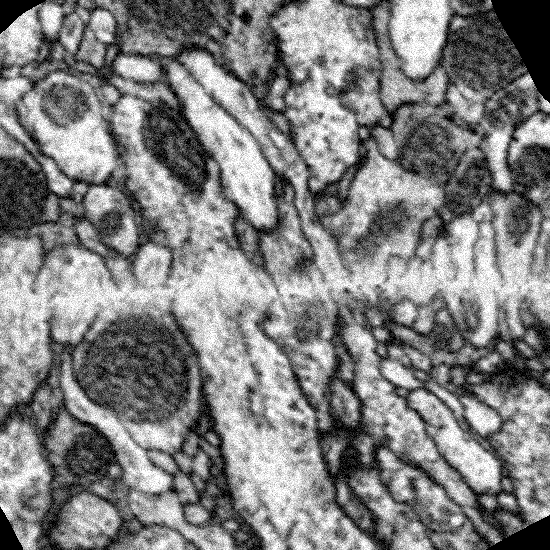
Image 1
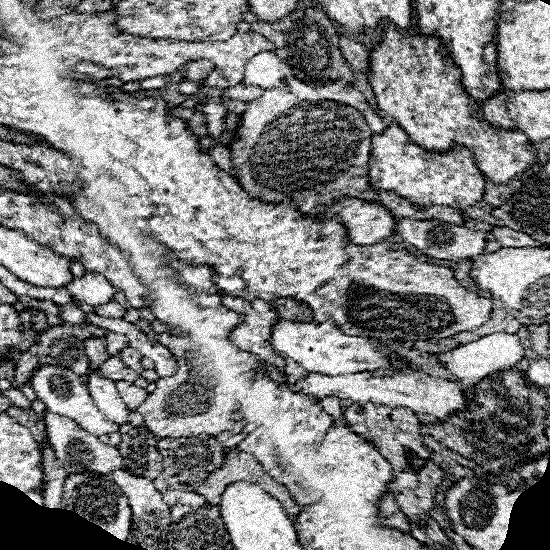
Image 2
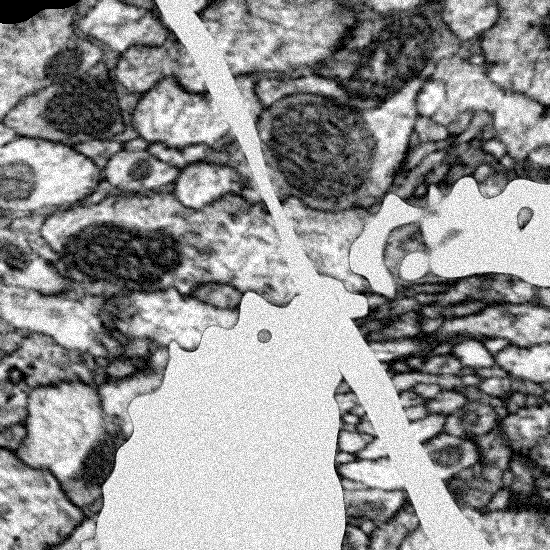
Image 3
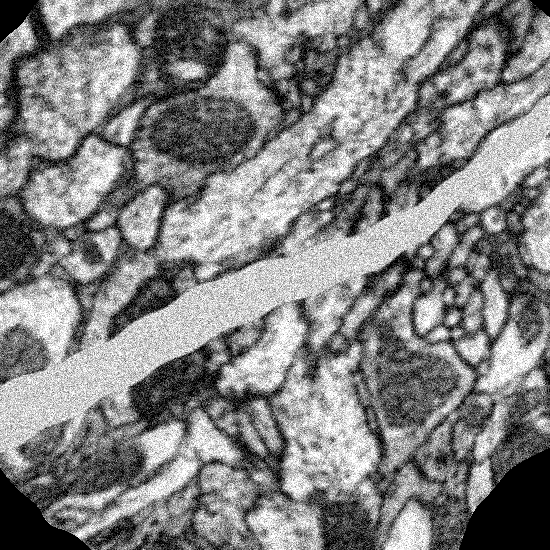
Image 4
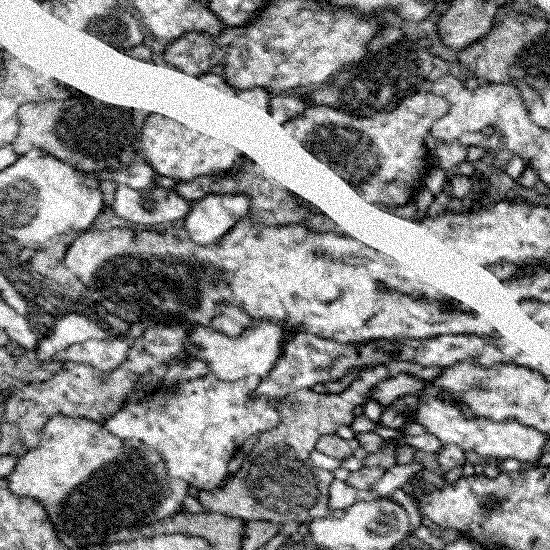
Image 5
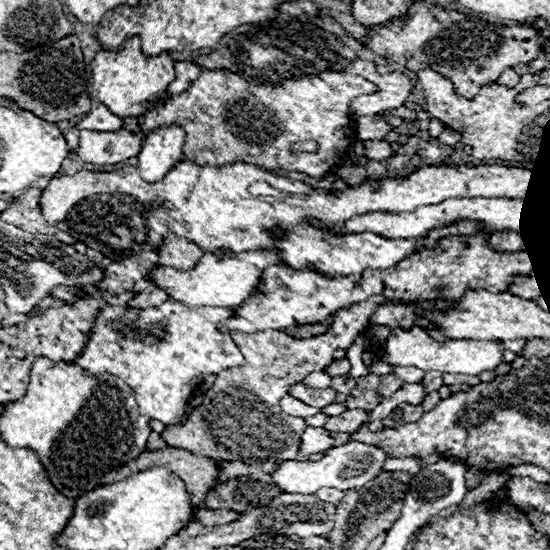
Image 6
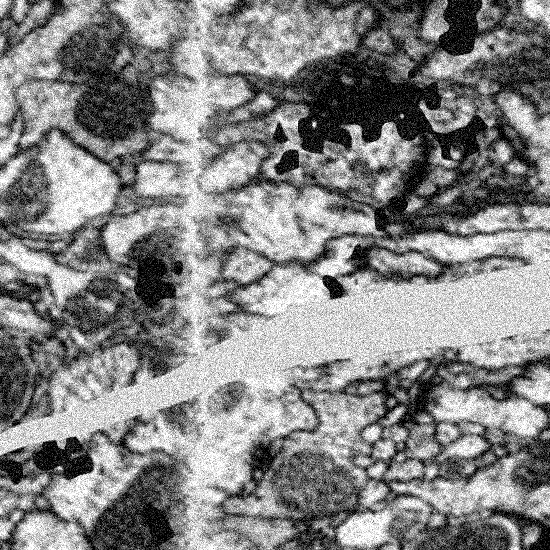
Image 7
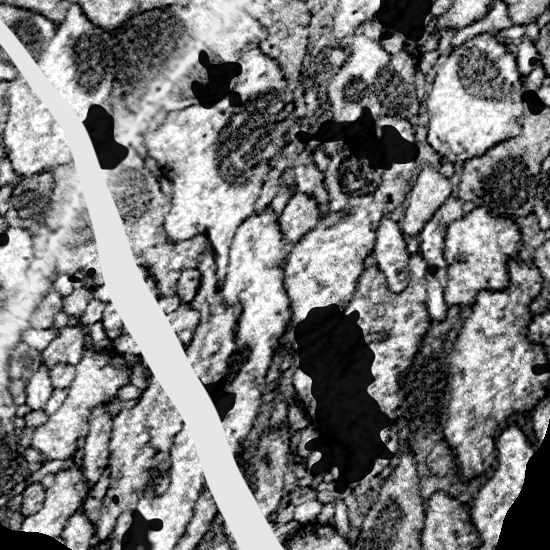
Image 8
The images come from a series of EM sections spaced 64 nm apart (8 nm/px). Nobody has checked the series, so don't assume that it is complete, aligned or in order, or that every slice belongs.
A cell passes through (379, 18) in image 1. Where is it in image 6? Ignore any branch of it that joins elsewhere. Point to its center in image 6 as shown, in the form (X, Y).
(198, 473)

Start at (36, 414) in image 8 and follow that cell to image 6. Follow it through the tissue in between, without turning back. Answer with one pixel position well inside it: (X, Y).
(432, 382)

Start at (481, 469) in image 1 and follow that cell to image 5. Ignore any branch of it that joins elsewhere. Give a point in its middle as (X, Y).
(504, 440)

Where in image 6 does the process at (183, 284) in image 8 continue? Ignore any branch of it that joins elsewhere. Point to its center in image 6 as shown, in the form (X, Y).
(307, 331)

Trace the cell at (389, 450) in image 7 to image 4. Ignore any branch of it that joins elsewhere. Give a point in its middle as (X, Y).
(430, 311)

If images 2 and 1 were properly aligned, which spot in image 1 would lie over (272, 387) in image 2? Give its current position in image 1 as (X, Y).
(310, 182)

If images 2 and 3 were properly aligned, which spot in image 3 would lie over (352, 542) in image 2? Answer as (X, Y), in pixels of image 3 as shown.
(21, 507)

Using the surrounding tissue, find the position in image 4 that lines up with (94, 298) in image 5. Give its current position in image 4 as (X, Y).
(153, 416)

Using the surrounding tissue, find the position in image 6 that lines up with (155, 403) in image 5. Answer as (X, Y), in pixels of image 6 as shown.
(117, 337)

